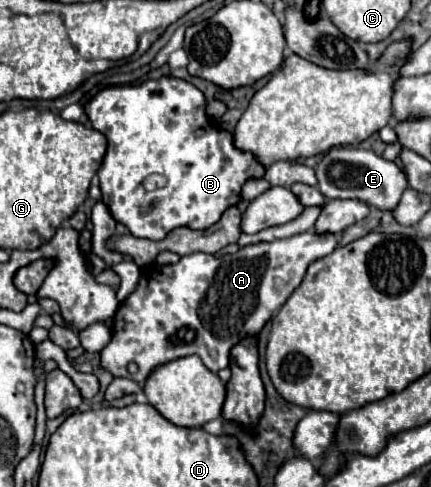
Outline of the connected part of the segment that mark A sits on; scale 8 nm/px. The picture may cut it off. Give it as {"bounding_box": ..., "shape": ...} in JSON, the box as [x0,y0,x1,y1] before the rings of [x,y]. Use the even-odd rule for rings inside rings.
{"bounding_box":[102,230,340,384],"shape":[[[306,230],[286,240],[244,246],[236,254],[226,254],[222,258],[214,258],[212,254],[204,254],[204,252],[194,252],[182,256],[180,262],[170,266],[158,266],[158,264],[144,266],[138,288],[120,304],[114,316],[112,340],[102,350],[102,366],[108,372],[112,372],[112,376],[130,378],[140,384],[148,378],[148,374],[156,366],[190,354],[200,356],[204,366],[212,372],[226,368],[230,358],[230,346],[234,346],[234,342],[240,342],[248,334],[256,336],[264,328],[264,324],[272,318],[272,314],[300,286],[306,268],[318,258],[324,258],[332,250],[336,250],[338,240],[340,234],[318,234]],[[128,362],[138,364],[136,374],[128,374]]]}

